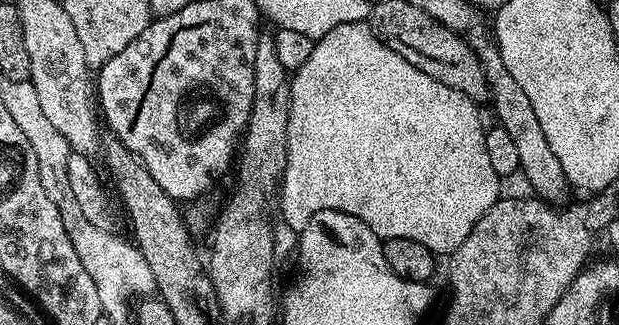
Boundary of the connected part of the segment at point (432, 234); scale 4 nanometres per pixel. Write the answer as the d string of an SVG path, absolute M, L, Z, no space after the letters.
M368 23L344 24L335 26L327 34L323 34L314 43L311 55L299 70L292 73L289 80L289 93L291 94L291 106L289 107L289 121L287 122L287 166L285 177L279 185L279 201L281 200L281 216L285 219L287 227L293 234L299 234L319 214L319 210L339 210L359 218L365 225L381 237L382 241L391 238L411 238L411 242L420 242L427 246L434 254L451 254L459 246L463 246L463 238L471 234L475 222L491 210L491 206L502 195L502 177L497 176L494 167L491 166L487 156L485 145L486 125L481 125L481 116L477 113L478 105L469 97L451 90L451 86L443 86L443 82L435 82L423 70L411 66L407 58L399 58L395 50L387 47L376 36Z

